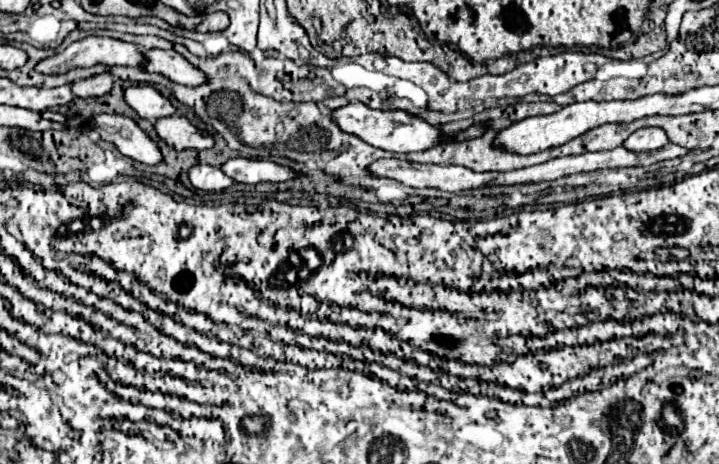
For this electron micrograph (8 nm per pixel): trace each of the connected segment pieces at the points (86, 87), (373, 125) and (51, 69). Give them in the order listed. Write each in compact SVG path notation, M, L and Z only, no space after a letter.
M102 73L102 75L90 77L90 79L74 81L72 91L76 93L76 97L100 97L100 95L106 95L112 89L112 81L114 81L112 75Z
M348 103L344 107L328 111L328 117L338 125L342 133L350 133L360 137L362 141L370 143L372 147L394 151L394 153L410 153L410 151L424 151L440 141L438 127L428 125L422 119L410 117L406 111L376 111L362 103Z
M86 37L68 45L62 53L42 59L34 69L44 75L62 75L78 67L138 65L142 61L142 51L138 51L132 43L110 37Z

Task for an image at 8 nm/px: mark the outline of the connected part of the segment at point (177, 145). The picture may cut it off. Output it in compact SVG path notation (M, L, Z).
M162 117L154 123L154 129L158 133L158 137L174 147L176 151L184 151L184 149L208 149L214 145L214 139L206 133L202 133L200 129L196 129L186 117Z

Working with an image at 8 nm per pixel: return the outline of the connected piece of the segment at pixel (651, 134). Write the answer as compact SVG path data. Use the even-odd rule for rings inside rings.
M648 127L648 129L638 129L634 131L624 143L622 147L628 149L628 151L636 151L636 153L642 153L642 151L652 151L652 149L658 149L662 145L666 145L668 139L666 139L666 133L658 127Z

